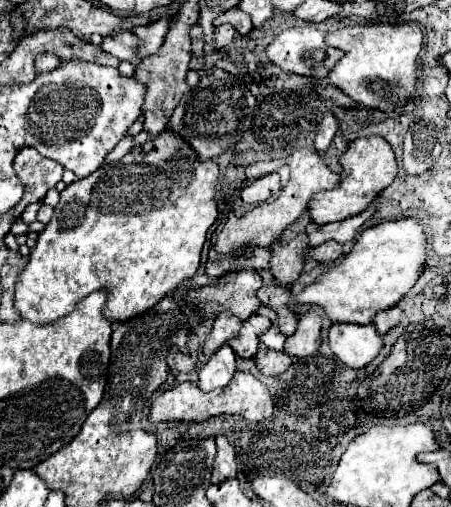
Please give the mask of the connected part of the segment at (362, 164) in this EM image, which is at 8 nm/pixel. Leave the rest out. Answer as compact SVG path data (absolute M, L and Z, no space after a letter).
M379 135L359 137L359 139L351 141L347 151L345 151L345 155L341 155L339 161L343 165L341 185L337 189L317 193L315 199L309 203L311 219L317 225L343 221L347 217L353 217L353 215L361 213L361 209L369 207L369 203L377 197L377 193L381 193L397 175L395 153L393 153L391 145L383 137L379 137Z

